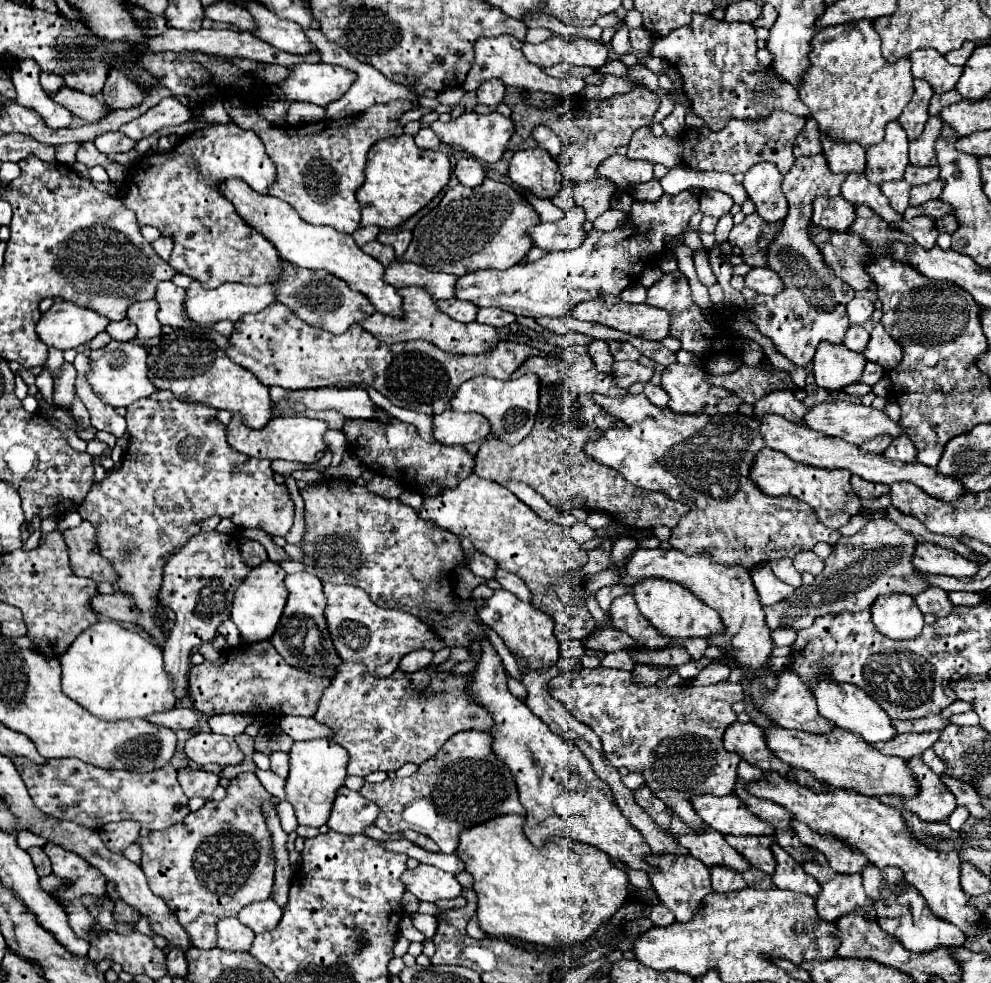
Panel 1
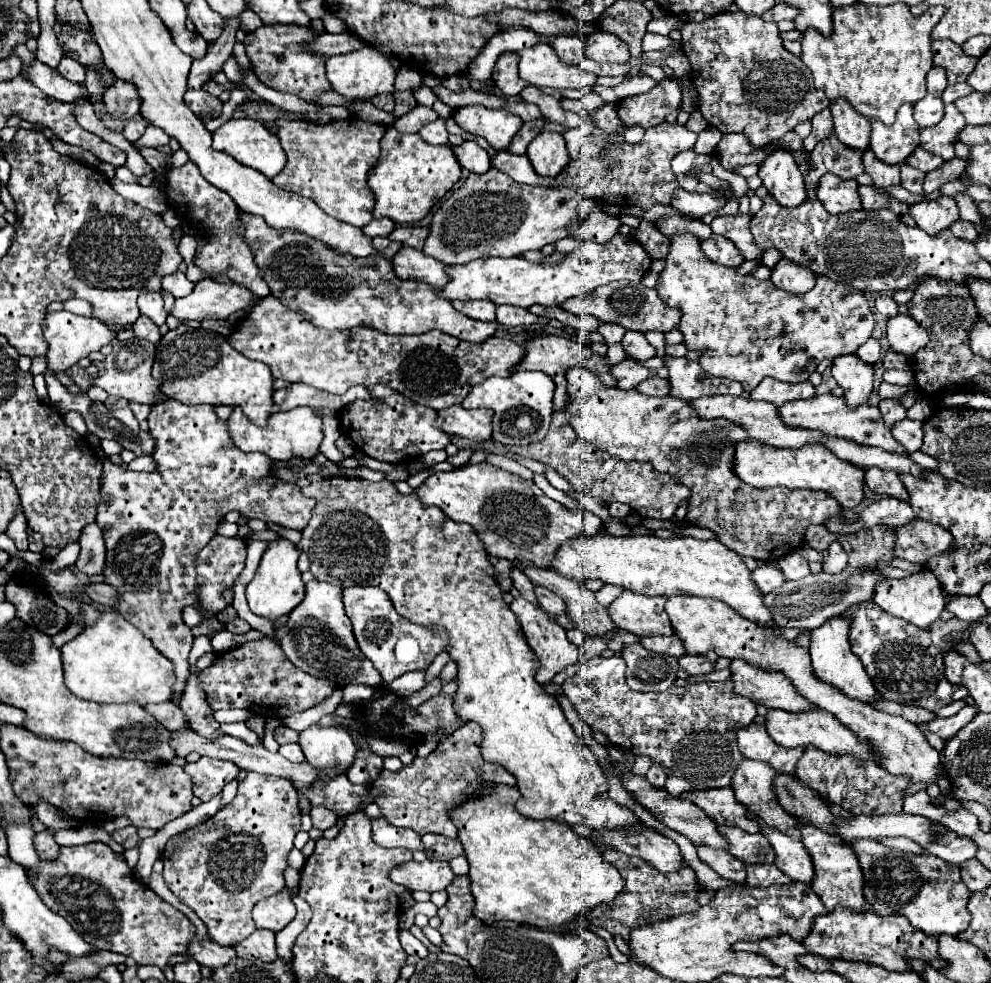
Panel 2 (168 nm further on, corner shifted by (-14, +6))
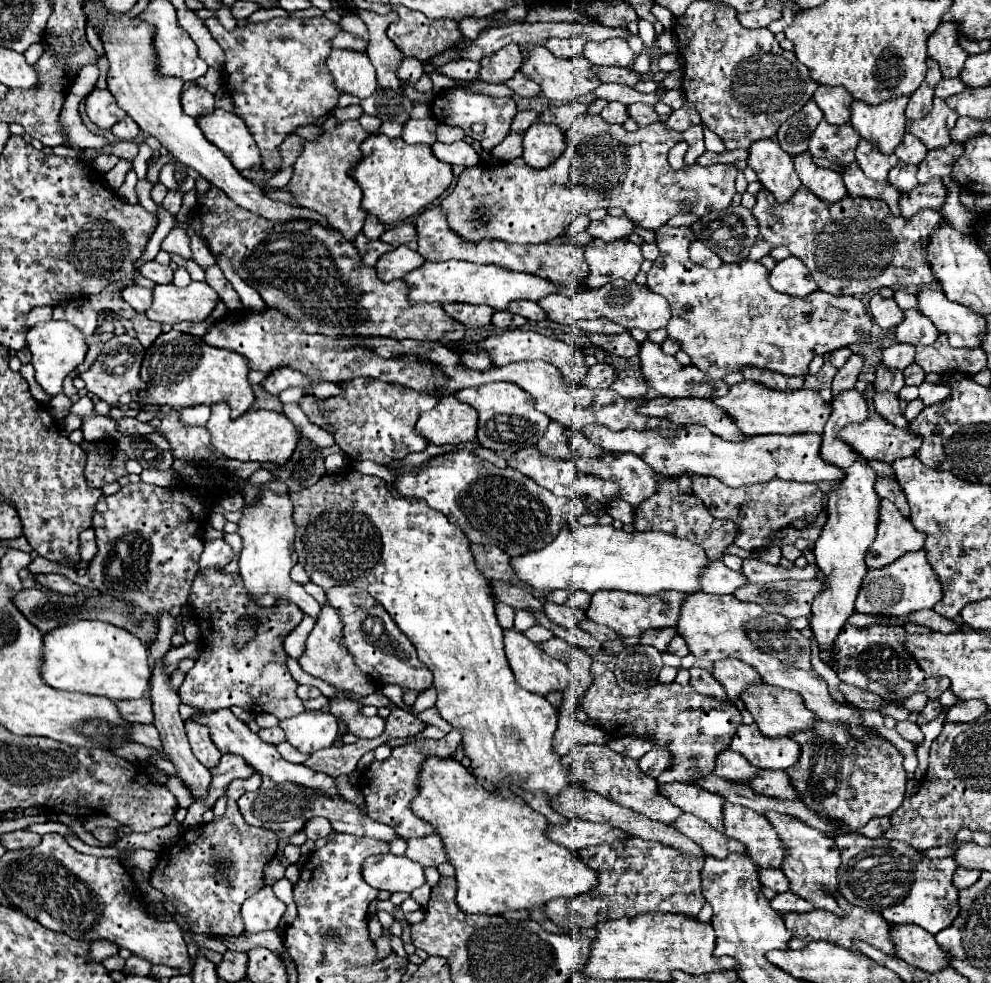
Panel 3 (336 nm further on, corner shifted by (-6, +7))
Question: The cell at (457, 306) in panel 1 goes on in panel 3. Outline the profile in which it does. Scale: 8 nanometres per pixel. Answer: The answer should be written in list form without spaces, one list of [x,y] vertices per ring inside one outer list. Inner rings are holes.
[[[454,303],[446,305],[444,311],[448,317],[452,317],[454,321],[462,323],[468,329],[490,325],[490,319],[494,313],[494,309],[490,309],[488,305],[454,305]]]

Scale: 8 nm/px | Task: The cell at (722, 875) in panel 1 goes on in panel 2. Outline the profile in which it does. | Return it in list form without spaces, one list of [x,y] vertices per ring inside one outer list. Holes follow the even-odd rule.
[[[696,846],[696,850],[698,850],[700,860],[704,864],[708,864],[722,878],[726,878],[734,884],[744,884],[746,882],[746,864],[742,864],[730,852],[714,850],[710,846]]]

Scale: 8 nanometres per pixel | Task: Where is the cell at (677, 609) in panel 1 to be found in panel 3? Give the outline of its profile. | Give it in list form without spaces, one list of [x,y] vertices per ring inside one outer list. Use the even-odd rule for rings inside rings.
[[[692,593],[686,603],[682,605],[682,613],[680,613],[680,619],[678,619],[678,633],[686,639],[688,647],[690,647],[690,653],[696,657],[696,659],[702,659],[702,661],[718,661],[722,657],[734,657],[734,659],[740,659],[740,661],[746,661],[748,665],[752,665],[764,683],[768,685],[774,685],[774,687],[780,687],[780,689],[788,689],[788,691],[796,691],[802,699],[804,699],[804,705],[816,713],[816,717],[824,719],[824,721],[844,721],[850,731],[854,733],[854,737],[864,737],[866,733],[870,733],[870,729],[866,729],[860,721],[860,715],[846,707],[846,705],[838,705],[830,693],[828,693],[828,687],[826,687],[826,681],[820,679],[816,675],[816,671],[812,669],[810,665],[810,641],[800,633],[796,631],[790,621],[778,613],[766,613],[760,605],[750,605],[750,603],[744,603],[744,601],[738,601],[734,595],[722,595],[722,597],[714,597],[714,595],[708,595],[708,593]]]

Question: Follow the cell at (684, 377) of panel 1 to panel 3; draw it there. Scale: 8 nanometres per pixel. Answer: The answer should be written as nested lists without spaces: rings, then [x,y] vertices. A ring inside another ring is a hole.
[[[652,341],[640,343],[640,371],[646,383],[654,389],[656,395],[674,397],[674,377],[680,375],[682,365],[674,355],[666,355],[660,345]]]

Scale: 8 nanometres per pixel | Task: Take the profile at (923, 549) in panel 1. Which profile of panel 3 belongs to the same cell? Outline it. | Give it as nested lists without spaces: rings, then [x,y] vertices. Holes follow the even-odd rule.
[[[880,499],[876,539],[866,551],[868,569],[882,569],[894,563],[908,551],[924,547],[926,535],[916,531],[908,517],[904,517],[888,499]]]

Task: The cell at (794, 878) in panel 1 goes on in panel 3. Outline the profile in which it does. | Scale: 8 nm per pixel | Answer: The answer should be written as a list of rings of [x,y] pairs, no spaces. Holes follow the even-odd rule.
[[[724,805],[724,833],[730,839],[744,843],[748,855],[760,867],[778,867],[782,863],[782,841],[774,833],[764,815],[742,805]]]

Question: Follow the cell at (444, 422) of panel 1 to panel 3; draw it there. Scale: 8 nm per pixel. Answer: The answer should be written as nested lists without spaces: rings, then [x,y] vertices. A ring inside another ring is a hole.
[[[446,395],[438,405],[422,413],[416,423],[416,433],[432,445],[458,445],[476,439],[478,415],[476,411],[458,401],[454,395]]]

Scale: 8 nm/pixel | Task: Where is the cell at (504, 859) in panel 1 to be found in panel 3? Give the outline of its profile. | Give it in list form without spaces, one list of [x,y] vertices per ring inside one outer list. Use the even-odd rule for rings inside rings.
[[[426,757],[418,775],[418,793],[412,799],[410,809],[416,817],[428,821],[440,835],[448,863],[456,871],[456,901],[464,913],[500,915],[514,909],[544,907],[546,901],[556,897],[574,897],[588,893],[596,883],[596,873],[588,869],[580,857],[546,837],[548,819],[544,815],[534,811],[508,787],[498,787],[494,791],[484,789],[472,771],[454,757]]]

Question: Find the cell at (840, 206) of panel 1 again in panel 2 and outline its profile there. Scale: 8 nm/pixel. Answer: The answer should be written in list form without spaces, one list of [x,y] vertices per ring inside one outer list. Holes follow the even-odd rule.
[[[834,174],[822,176],[822,182],[818,184],[818,200],[830,214],[862,210],[858,196],[858,182],[856,180],[842,182]]]

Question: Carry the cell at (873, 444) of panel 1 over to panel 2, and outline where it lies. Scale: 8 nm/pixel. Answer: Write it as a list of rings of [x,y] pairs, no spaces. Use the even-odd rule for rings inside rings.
[[[882,400],[882,402],[878,404],[878,408],[880,408],[880,412],[882,412],[882,416],[884,416],[884,422],[886,422],[886,426],[888,426],[890,430],[894,428],[896,422],[900,422],[900,420],[906,418],[906,408],[902,408],[896,400]]]

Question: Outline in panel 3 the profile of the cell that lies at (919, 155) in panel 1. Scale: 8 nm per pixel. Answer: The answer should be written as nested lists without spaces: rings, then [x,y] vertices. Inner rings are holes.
[[[934,97],[934,107],[928,117],[912,121],[910,133],[914,133],[928,149],[938,149],[950,143],[950,129],[954,127],[958,115],[938,97]]]

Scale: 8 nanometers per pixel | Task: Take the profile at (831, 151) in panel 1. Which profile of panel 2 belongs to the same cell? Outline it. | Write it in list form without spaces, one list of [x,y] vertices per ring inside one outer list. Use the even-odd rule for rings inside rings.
[[[842,98],[830,104],[830,112],[834,118],[834,134],[838,136],[838,140],[852,150],[866,152],[870,148],[870,120],[862,118]]]

